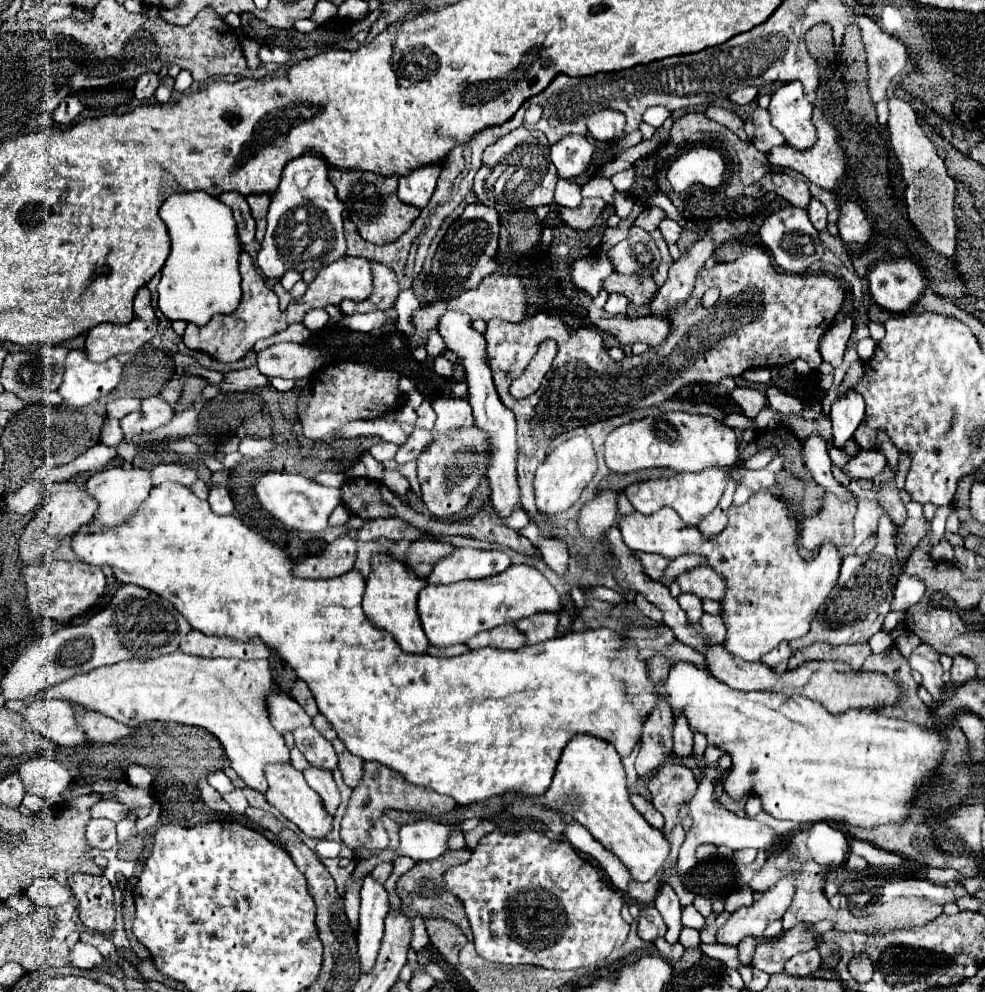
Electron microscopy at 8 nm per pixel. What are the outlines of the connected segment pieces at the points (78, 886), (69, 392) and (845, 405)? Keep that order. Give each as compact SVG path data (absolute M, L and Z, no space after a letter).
M74 872L68 876L68 886L76 898L76 910L82 924L88 930L102 932L104 936L114 932L116 908L112 886L104 876Z
M70 350L64 364L64 380L58 392L64 404L80 408L112 392L120 380L120 372L122 368L116 358L94 364L82 350Z
M848 390L846 394L842 394L832 402L832 412L830 412L832 438L838 448L842 448L842 444L854 436L856 428L864 420L864 412L866 412L864 398L854 390Z

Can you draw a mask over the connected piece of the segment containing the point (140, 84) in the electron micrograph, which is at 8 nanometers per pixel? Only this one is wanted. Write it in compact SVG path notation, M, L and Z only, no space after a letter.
M152 72L142 74L142 76L136 80L136 88L134 88L136 98L140 98L140 100L152 98L154 92L156 92L156 88L158 88L158 84L160 84L160 76L158 76L158 74L152 74Z

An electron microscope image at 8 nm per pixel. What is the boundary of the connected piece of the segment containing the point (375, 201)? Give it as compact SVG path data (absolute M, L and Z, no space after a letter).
M330 168L328 178L334 184L340 202L346 206L350 220L356 224L360 230L360 236L366 238L368 242L374 244L384 244L396 240L402 232L408 230L414 218L418 218L420 210L416 206L408 206L398 200L396 188L398 188L398 176L380 176L372 172L362 172L362 170L340 170L340 168Z

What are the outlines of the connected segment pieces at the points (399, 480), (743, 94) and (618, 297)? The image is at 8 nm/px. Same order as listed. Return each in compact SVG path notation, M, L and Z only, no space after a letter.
M382 466L382 476L380 476L380 484L388 486L390 490L394 490L396 494L400 496L406 496L406 490L408 490L408 480L394 468L388 468L388 466Z
M746 86L742 90L736 90L730 94L730 100L736 104L748 104L758 96L758 88L756 86Z
M610 294L608 302L604 304L604 310L610 316L618 316L618 314L626 314L628 306L630 306L630 302L628 302L626 296L622 296L622 294Z

